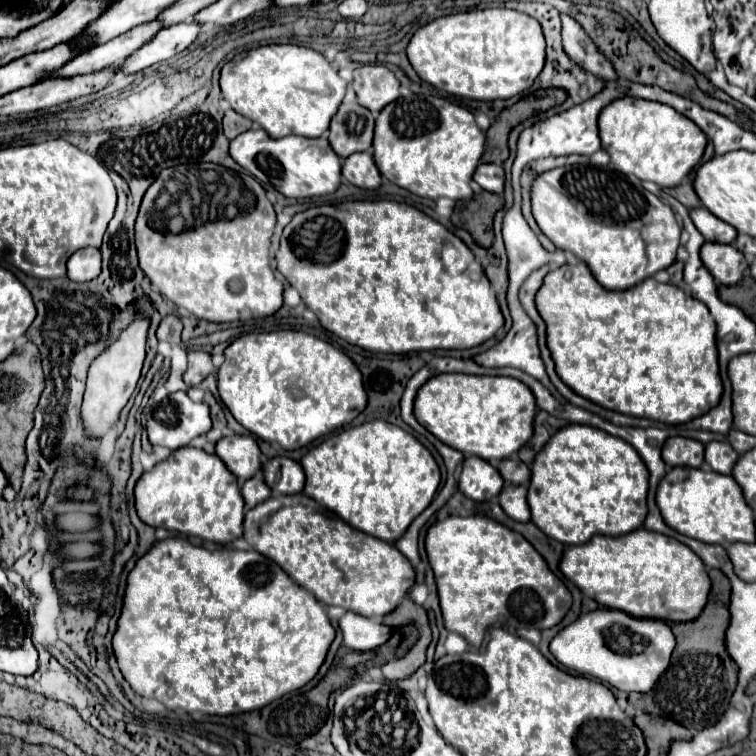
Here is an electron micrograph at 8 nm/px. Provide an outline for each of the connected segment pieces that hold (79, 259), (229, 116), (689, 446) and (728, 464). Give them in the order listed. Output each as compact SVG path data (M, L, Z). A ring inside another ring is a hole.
M86 247L78 249L70 259L68 259L68 277L72 281L92 281L92 277L100 275L100 249Z
M228 109L228 111L224 113L222 125L224 125L224 135L226 135L228 139L234 139L234 137L238 137L240 133L244 133L244 131L248 131L248 129L254 127L254 123L252 123L250 119L238 115L234 109Z
M670 437L662 449L662 457L668 467L702 467L704 445L688 437Z
M712 441L706 445L706 463L722 475L730 475L738 461L738 453L730 447L730 443Z

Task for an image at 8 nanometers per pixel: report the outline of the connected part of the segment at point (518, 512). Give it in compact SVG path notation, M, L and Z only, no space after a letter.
M506 483L500 493L500 505L508 517L516 521L530 521L530 507L528 507L528 487L526 485L512 485Z

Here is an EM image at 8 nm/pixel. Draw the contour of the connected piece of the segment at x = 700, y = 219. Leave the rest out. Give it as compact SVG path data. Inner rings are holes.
M700 207L700 209L692 209L692 221L696 225L696 229L704 235L706 241L714 241L714 243L734 243L738 231L720 221L716 215L712 215L708 209Z

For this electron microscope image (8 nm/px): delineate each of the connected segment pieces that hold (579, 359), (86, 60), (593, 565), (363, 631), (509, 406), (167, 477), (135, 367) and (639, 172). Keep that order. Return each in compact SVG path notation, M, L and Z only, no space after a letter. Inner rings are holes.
M578 263L578 265L562 265L554 271L550 271L544 277L544 285L540 287L538 295L536 295L536 307L546 323L546 339L548 339L548 347L552 351L552 359L556 363L556 373L560 375L560 379L578 395L624 415L634 415L634 417L644 417L644 419L652 419L652 421L662 421L668 425L680 425L680 423L688 423L704 413L708 413L712 407L716 407L720 403L722 397L722 379L718 377L718 349L716 349L716 323L708 311L708 307L694 299L692 295L686 295L680 287L670 285L670 283L660 283L654 277L638 283L632 289L626 291L610 291L604 289L592 275L590 267L586 263Z
M150 21L144 25L138 25L130 29L128 33L122 33L120 37L114 37L106 41L104 45L94 47L90 53L84 57L76 57L76 61L64 65L64 69L58 69L50 77L72 77L76 73L92 73L92 69L104 69L104 65L112 63L122 63L128 55L138 51L142 45L152 41L158 31L164 29L162 21Z
M644 527L624 537L592 537L584 545L566 547L560 571L604 607L662 621L694 621L710 595L710 577L702 559L684 543Z
M348 611L340 619L340 629L344 635L344 645L354 651L378 649L392 635L392 629L386 627L382 621L368 619L364 615L356 615L352 611Z
M444 373L420 387L414 413L432 435L452 449L500 463L518 453L532 437L538 405L530 387L518 379Z
M196 447L174 451L166 461L146 471L134 489L138 517L152 525L173 533L196 535L206 541L234 541L242 537L244 499L236 477L228 471L218 455L210 455Z
M146 315L134 319L126 329L122 329L120 337L92 361L88 369L86 395L82 403L82 419L90 437L104 437L106 431L118 421L122 407L134 393L146 357L148 327L150 327L150 319Z
M622 97L604 107L598 127L602 145L610 153L616 169L622 173L634 173L642 181L654 181L664 189L680 185L700 165L708 145L706 133L688 117L670 105L636 97Z

